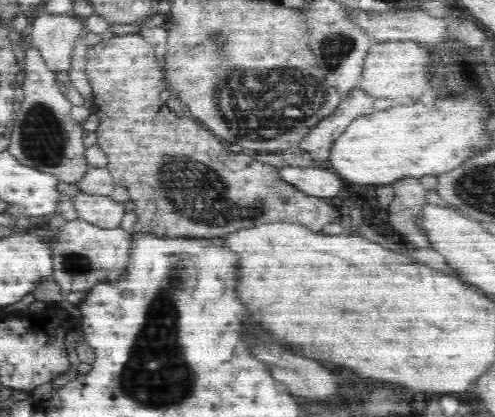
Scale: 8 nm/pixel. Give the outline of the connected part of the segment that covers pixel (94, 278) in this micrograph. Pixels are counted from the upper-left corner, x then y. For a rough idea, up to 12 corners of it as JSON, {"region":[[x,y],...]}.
{"region":[[80,218],[34,225],[64,294],[128,275],[136,237]]}

